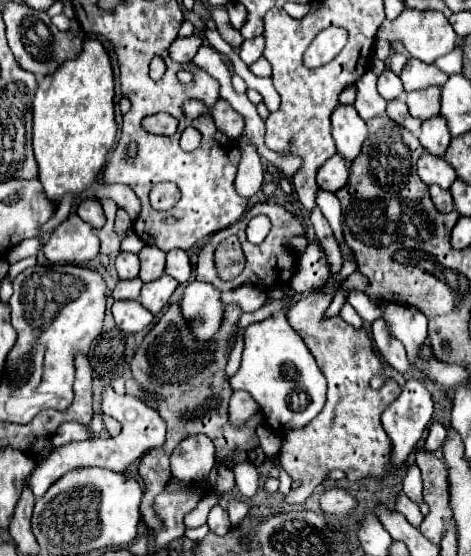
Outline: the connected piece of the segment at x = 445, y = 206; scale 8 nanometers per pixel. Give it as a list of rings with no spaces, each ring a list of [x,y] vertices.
[[[432,185],[432,187],[430,187],[430,197],[432,197],[432,203],[436,205],[436,209],[438,209],[440,213],[450,213],[450,211],[454,209],[454,201],[452,201],[450,191],[444,191],[444,189]]]

